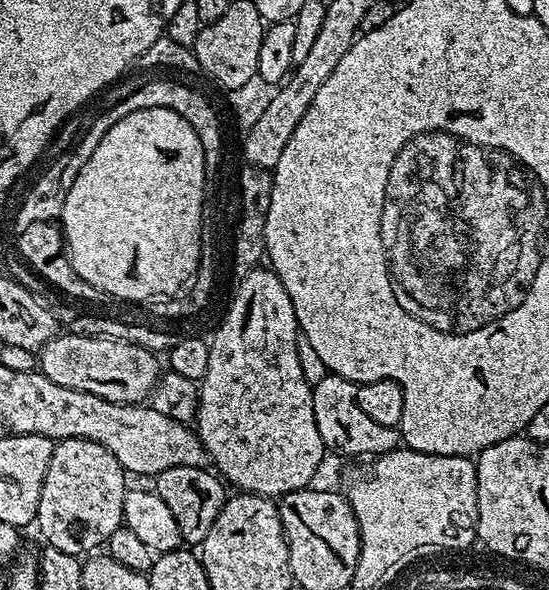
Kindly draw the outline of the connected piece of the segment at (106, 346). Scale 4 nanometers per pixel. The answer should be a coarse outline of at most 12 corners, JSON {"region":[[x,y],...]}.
{"region":[[57,334],[38,370],[106,402],[143,405],[162,371],[128,340]]}

